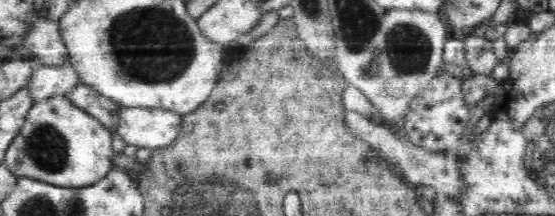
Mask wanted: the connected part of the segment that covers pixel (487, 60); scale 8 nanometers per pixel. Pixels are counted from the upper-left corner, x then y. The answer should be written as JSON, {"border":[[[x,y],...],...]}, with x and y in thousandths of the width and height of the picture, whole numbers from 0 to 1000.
{"border":[[[847,171],[838,194],[838,269],[850,343],[885,343],[899,296],[890,245],[890,199],[877,171]]]}

